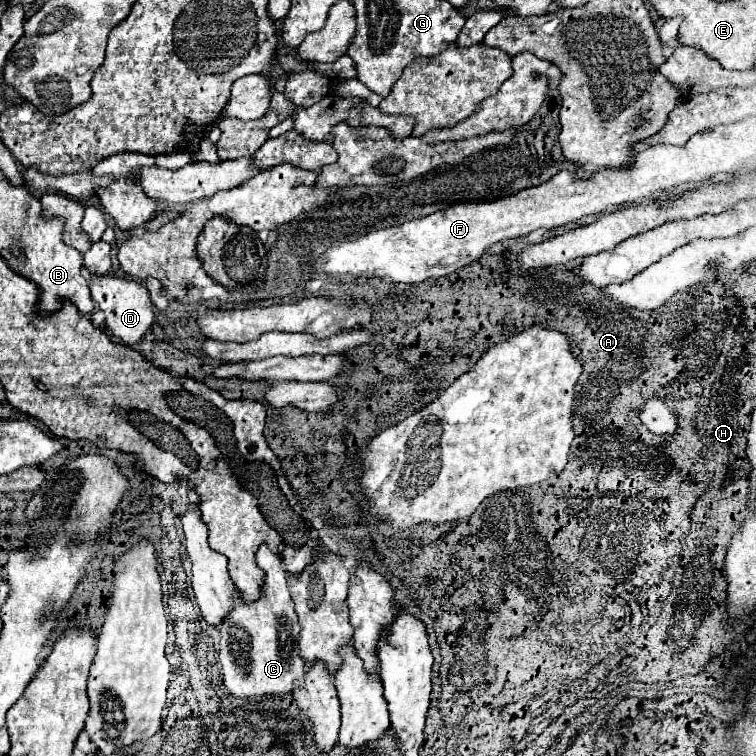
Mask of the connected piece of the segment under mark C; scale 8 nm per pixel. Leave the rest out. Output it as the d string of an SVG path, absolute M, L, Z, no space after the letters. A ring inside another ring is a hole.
M266 545L256 553L258 567L266 571L262 599L246 603L242 593L236 593L238 607L230 611L230 619L220 627L220 663L222 681L226 689L244 701L262 703L266 697L284 697L302 687L306 665L298 655L298 633L300 623L294 613L294 603L288 591L286 571L278 555Z

